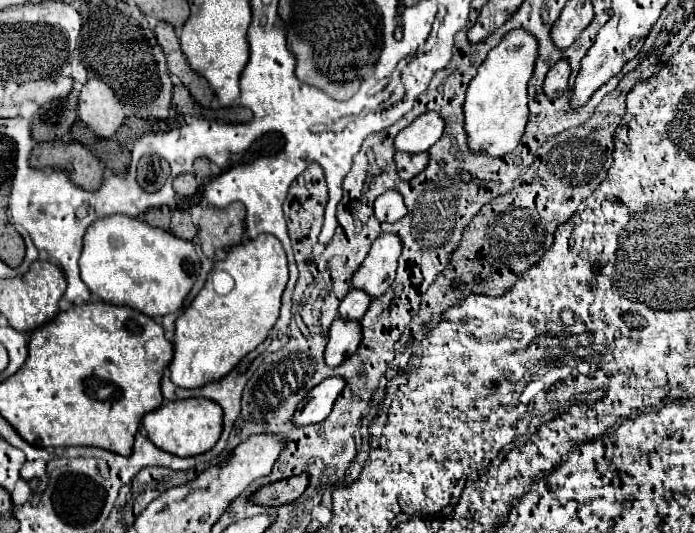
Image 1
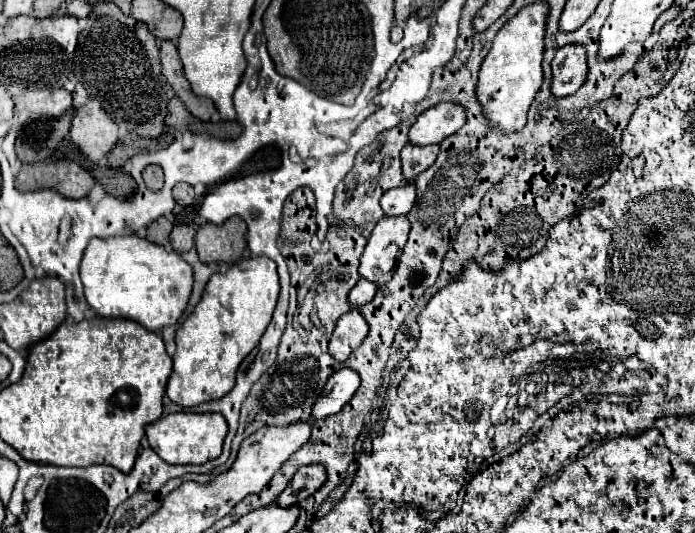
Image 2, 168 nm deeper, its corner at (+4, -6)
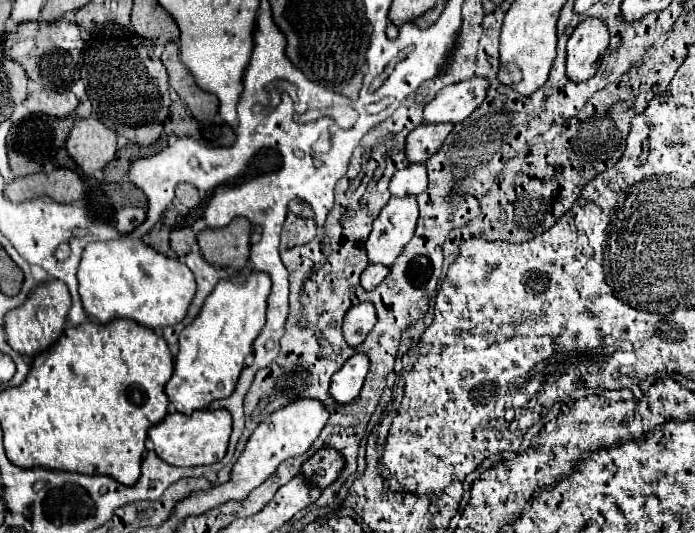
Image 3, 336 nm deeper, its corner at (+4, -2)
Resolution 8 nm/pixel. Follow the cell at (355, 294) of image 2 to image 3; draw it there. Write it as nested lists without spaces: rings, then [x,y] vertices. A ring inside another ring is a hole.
[[[368,265],[364,269],[364,273],[360,275],[360,285],[366,289],[366,291],[372,291],[374,287],[380,285],[380,281],[388,275],[388,267],[382,267],[382,265]]]

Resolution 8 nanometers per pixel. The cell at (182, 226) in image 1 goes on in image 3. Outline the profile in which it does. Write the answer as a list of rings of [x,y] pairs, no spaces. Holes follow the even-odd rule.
[[[190,227],[174,229],[170,235],[170,247],[178,257],[184,257],[194,243],[196,243],[196,233]]]

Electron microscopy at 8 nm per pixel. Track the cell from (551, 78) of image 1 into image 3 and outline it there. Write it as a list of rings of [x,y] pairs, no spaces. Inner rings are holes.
[[[584,19],[566,45],[566,75],[574,83],[594,77],[600,59],[608,49],[608,29],[600,19]]]

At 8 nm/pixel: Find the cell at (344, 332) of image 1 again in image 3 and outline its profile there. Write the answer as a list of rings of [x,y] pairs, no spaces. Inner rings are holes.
[[[358,303],[358,305],[350,307],[346,311],[344,325],[342,325],[346,343],[350,347],[358,347],[366,339],[366,335],[374,327],[374,323],[376,323],[376,311],[374,311],[372,303]]]

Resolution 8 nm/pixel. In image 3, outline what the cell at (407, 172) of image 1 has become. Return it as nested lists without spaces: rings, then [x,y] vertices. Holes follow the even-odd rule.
[[[450,123],[438,125],[418,125],[406,137],[406,159],[408,163],[426,163],[444,143],[446,135],[452,131]]]

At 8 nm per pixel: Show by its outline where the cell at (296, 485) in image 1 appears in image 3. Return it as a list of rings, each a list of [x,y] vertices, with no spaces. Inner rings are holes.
[[[322,449],[314,453],[304,465],[302,465],[302,477],[304,481],[310,481],[310,485],[318,485],[320,489],[328,487],[336,481],[344,467],[344,459],[334,449]]]

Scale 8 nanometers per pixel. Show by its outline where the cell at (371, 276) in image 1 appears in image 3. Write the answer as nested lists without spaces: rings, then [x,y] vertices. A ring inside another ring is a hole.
[[[392,197],[376,217],[366,241],[368,263],[390,267],[412,239],[418,221],[416,197]]]

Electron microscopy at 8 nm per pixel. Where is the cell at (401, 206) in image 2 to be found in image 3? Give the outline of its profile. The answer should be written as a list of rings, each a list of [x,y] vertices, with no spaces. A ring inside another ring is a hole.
[[[408,165],[406,169],[400,169],[398,173],[394,173],[390,181],[390,193],[394,197],[420,195],[426,187],[428,187],[428,179],[426,179],[424,165]]]

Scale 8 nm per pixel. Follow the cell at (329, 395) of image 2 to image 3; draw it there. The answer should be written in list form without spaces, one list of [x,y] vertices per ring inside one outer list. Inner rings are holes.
[[[362,353],[352,355],[338,373],[332,375],[332,383],[330,383],[330,397],[338,403],[350,403],[352,399],[358,397],[364,377],[370,369],[368,357]]]

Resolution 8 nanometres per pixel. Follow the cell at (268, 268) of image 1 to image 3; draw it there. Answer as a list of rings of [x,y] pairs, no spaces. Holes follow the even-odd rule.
[[[262,271],[238,273],[238,281],[238,285],[232,279],[220,281],[214,293],[206,297],[202,313],[180,333],[180,351],[174,361],[174,375],[166,383],[166,395],[184,415],[206,409],[214,399],[232,395],[244,367],[244,357],[252,351],[254,339],[266,325],[270,275]]]

